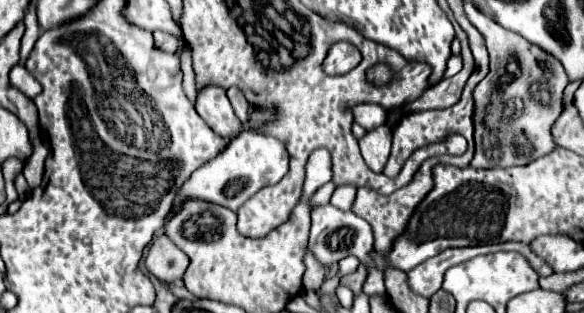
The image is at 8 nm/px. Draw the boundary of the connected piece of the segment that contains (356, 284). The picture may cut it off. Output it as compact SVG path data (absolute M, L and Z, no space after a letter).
M360 263L360 267L354 273L348 273L340 279L340 285L346 285L354 295L360 295L366 277L368 277L368 267L364 267L364 263Z

